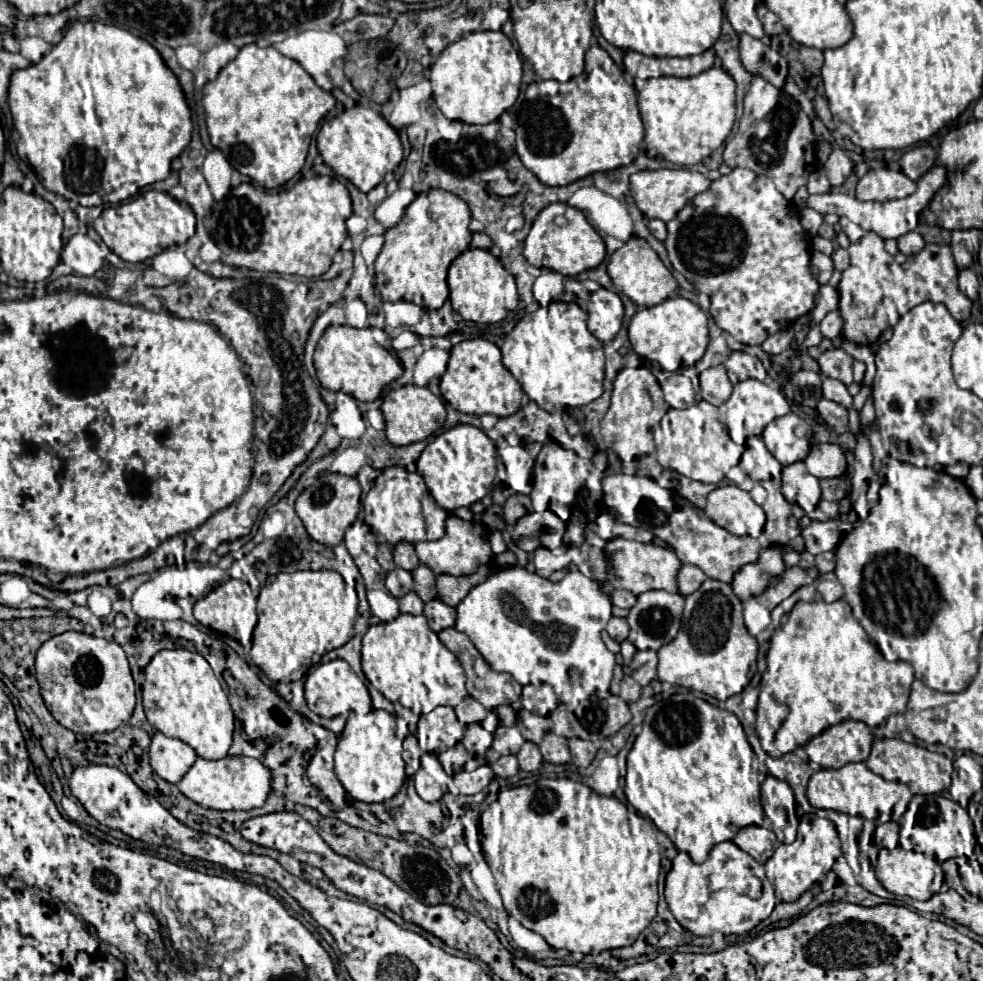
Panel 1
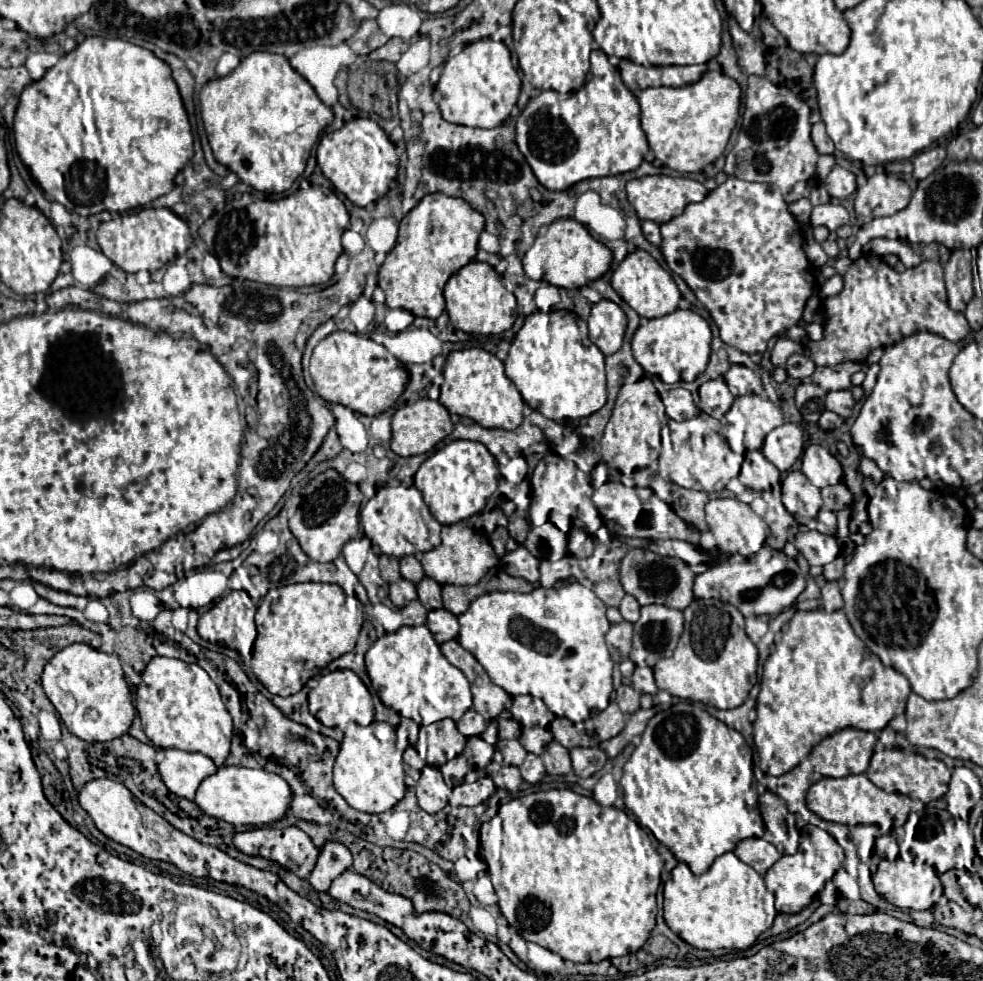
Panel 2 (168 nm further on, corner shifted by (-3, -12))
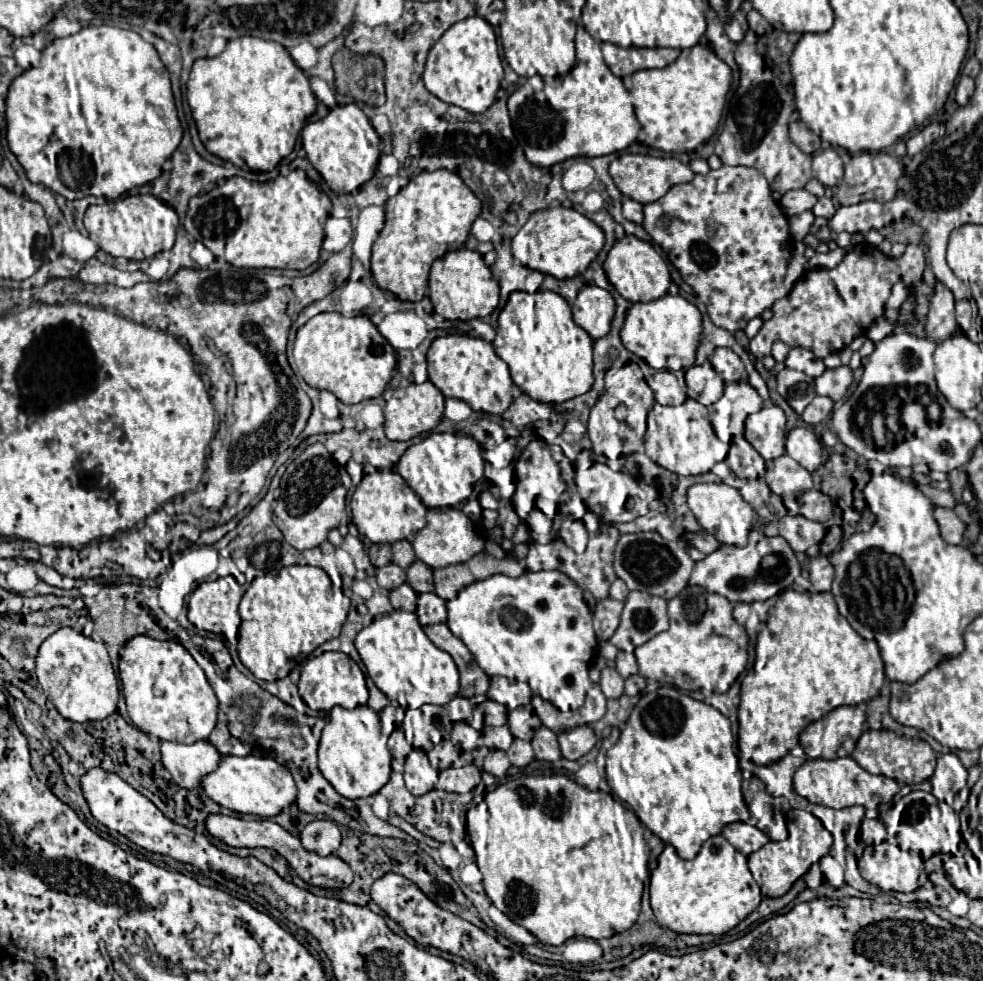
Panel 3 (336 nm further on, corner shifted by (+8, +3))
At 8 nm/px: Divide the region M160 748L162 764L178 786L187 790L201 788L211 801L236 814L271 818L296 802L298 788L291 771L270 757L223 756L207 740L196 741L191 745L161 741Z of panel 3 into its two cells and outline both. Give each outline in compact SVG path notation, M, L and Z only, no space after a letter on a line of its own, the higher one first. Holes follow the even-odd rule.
M207 740L191 745L161 741L161 761L173 781L182 789L193 790L202 786L206 775L216 771L223 755Z
M247 755L246 757L223 756L220 766L202 780L203 794L222 808L236 814L256 815L271 818L286 807L295 804L298 788L288 767L270 757Z

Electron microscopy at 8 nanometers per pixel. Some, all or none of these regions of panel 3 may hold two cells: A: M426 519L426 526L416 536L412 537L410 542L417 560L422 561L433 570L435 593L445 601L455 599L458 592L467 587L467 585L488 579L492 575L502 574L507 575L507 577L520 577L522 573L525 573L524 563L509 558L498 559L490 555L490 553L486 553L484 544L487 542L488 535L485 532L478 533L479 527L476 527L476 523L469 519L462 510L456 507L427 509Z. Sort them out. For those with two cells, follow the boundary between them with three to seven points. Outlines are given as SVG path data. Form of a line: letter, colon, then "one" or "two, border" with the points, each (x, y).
A: two, border (483, 550), (480, 550), (462, 563), (447, 564), (433, 570)

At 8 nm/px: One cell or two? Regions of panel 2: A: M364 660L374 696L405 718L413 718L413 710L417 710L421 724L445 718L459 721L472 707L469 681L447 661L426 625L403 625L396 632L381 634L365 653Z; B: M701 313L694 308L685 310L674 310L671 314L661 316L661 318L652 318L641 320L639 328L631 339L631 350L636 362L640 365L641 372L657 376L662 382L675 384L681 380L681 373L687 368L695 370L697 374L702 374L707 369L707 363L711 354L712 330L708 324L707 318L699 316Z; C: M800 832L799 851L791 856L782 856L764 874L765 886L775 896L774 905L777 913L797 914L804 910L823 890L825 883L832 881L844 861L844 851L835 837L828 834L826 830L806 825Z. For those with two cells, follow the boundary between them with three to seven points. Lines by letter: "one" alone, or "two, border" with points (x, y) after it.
A: one
B: one
C: one

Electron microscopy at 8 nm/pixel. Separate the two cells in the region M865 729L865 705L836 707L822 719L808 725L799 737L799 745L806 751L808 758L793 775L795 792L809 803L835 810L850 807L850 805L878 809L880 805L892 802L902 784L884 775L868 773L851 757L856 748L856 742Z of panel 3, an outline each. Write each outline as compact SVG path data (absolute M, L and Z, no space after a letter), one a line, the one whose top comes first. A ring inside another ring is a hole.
M844 705L836 707L822 719L808 725L799 737L799 745L810 759L837 759L852 756L856 742L866 729L865 705Z
M851 756L837 759L810 759L802 762L793 775L795 792L809 803L843 809L850 805L862 805L866 809L878 809L884 803L892 802L902 784L884 775L873 775L862 769Z

